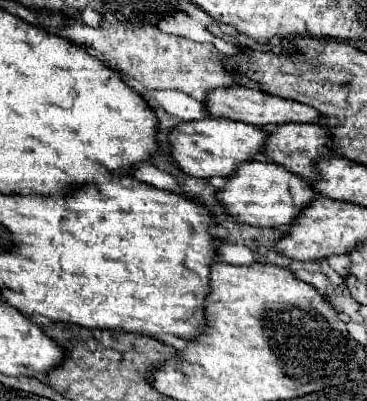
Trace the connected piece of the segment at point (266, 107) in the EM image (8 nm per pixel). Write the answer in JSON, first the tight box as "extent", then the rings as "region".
{"extent":[204,86,320,128],"region":[[[228,86],[228,88],[210,90],[210,94],[206,94],[204,108],[216,118],[230,118],[230,120],[252,124],[258,128],[260,126],[270,128],[270,126],[276,126],[282,122],[308,122],[308,124],[320,122],[320,114],[304,104],[298,104],[298,102],[292,102],[292,100],[286,100],[280,96],[272,96],[272,94],[266,94],[256,88],[246,88],[246,86]]]}

